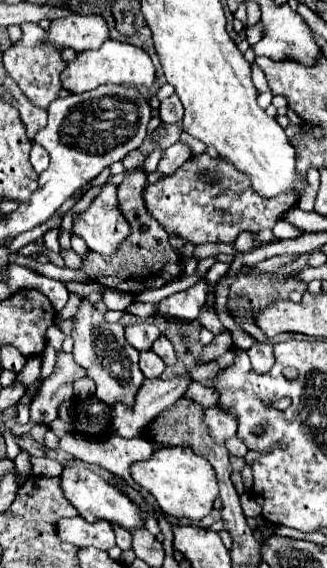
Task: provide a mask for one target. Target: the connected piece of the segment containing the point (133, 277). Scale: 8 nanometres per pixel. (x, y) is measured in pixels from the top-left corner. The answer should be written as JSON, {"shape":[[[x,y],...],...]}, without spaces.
{"shape":[[[134,168],[126,174],[122,184],[118,186],[118,208],[122,210],[122,216],[130,222],[130,238],[122,242],[118,248],[118,254],[110,258],[108,262],[100,256],[88,250],[82,254],[82,272],[114,292],[128,292],[128,294],[140,294],[144,290],[160,288],[168,282],[174,282],[182,276],[182,258],[174,254],[174,248],[168,242],[166,230],[152,218],[152,214],[146,210],[146,204],[142,202],[142,194],[146,188],[146,172],[142,168]]]}

